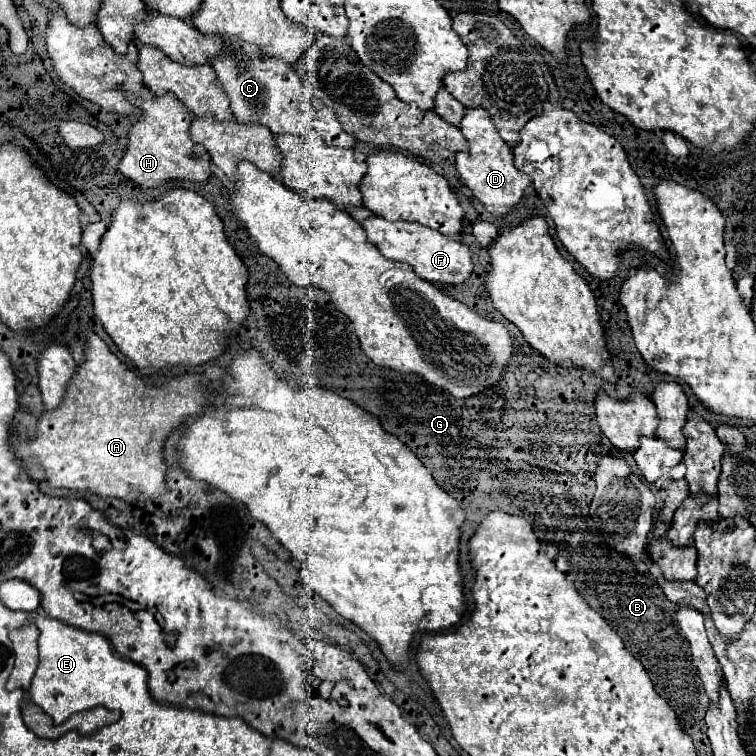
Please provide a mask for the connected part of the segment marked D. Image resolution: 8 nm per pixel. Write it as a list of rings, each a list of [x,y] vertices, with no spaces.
[[[476,107],[476,109],[466,109],[466,115],[460,123],[460,131],[462,135],[468,139],[470,143],[470,151],[468,153],[458,153],[456,155],[456,171],[460,175],[460,179],[464,181],[464,185],[472,191],[472,195],[494,215],[506,215],[510,209],[514,209],[520,199],[524,197],[526,187],[530,187],[530,177],[520,173],[514,167],[514,155],[512,149],[502,141],[502,137],[498,135],[490,115],[486,109]]]

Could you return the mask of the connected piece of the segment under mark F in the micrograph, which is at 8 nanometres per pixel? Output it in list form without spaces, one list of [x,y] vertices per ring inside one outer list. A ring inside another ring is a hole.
[[[370,217],[362,223],[364,231],[368,233],[368,241],[378,247],[378,251],[392,261],[402,261],[408,263],[418,277],[430,283],[440,283],[440,285],[460,285],[464,283],[474,265],[472,265],[472,251],[458,241],[448,239],[446,235],[430,229],[430,227],[420,227],[420,223],[406,223],[406,221],[386,221],[382,217]]]

